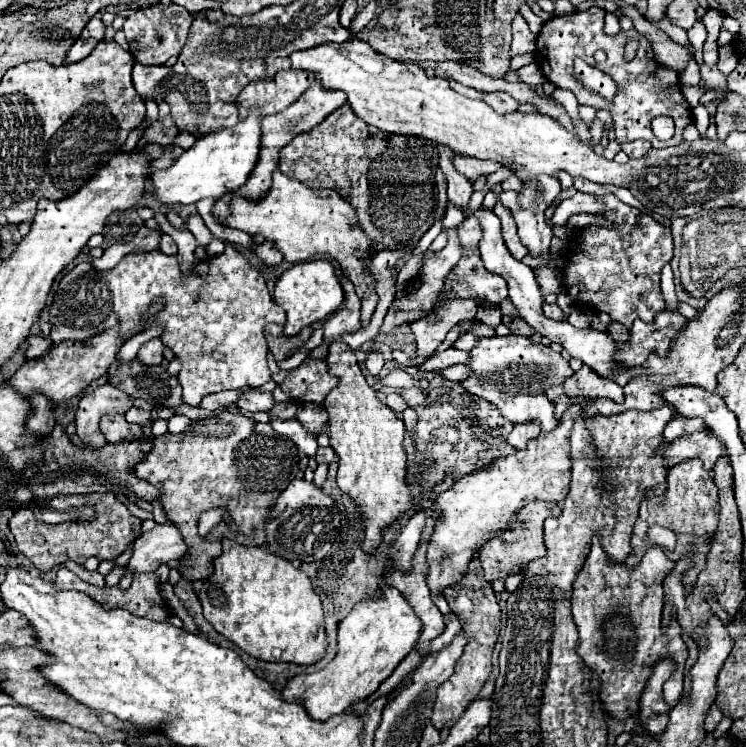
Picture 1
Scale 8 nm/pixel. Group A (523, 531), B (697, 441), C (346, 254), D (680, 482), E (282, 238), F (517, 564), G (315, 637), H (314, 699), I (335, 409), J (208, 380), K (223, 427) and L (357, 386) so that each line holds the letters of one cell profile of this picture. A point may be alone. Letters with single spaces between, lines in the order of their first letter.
A F
B
C E
D
G
H
I L
J
K

